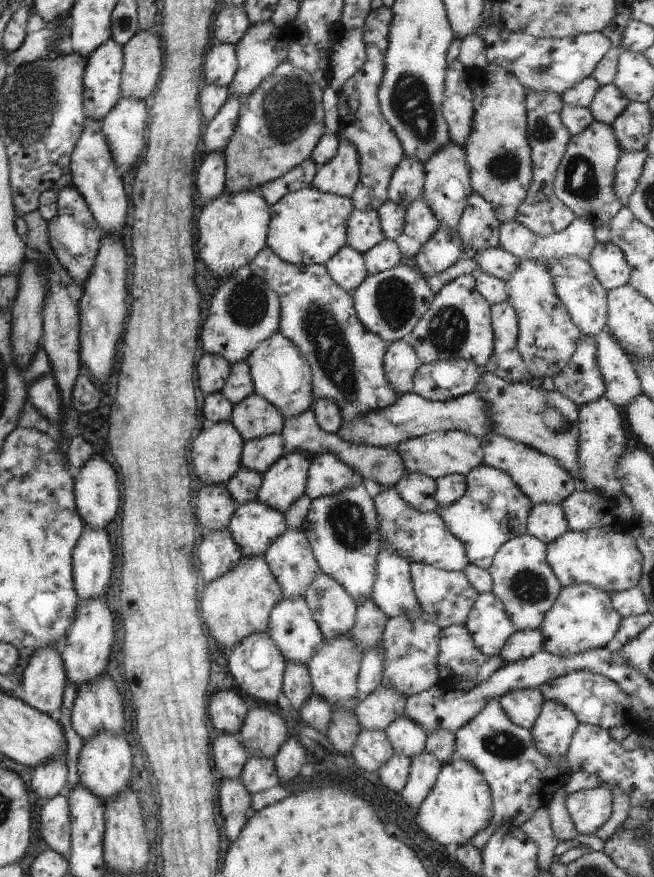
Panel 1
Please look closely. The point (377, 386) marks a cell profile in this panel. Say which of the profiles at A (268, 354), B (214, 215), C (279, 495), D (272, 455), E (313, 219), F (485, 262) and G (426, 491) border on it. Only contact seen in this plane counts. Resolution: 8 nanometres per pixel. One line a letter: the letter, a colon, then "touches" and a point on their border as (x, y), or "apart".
A: touches (302, 357)
B: touches (257, 254)
C: apart
D: apart
E: touches (288, 262)
F: apart
G: apart

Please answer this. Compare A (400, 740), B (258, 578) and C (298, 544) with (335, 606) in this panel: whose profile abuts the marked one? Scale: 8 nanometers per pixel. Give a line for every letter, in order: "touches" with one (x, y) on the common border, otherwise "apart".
A: apart
B: apart
C: touches (309, 584)

